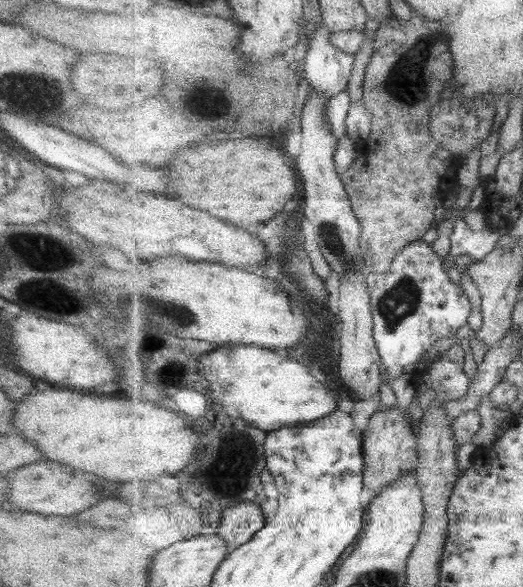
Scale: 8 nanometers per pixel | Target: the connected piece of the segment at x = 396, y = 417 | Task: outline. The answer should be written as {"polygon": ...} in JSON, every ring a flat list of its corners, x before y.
{"polygon":[[398,404,390,409,378,410,369,420,369,424,363,431,365,451,365,487,366,499,373,499,386,489,387,485,394,483,409,471,417,467,418,434,414,433,410,415,404,415,398,409]]}

